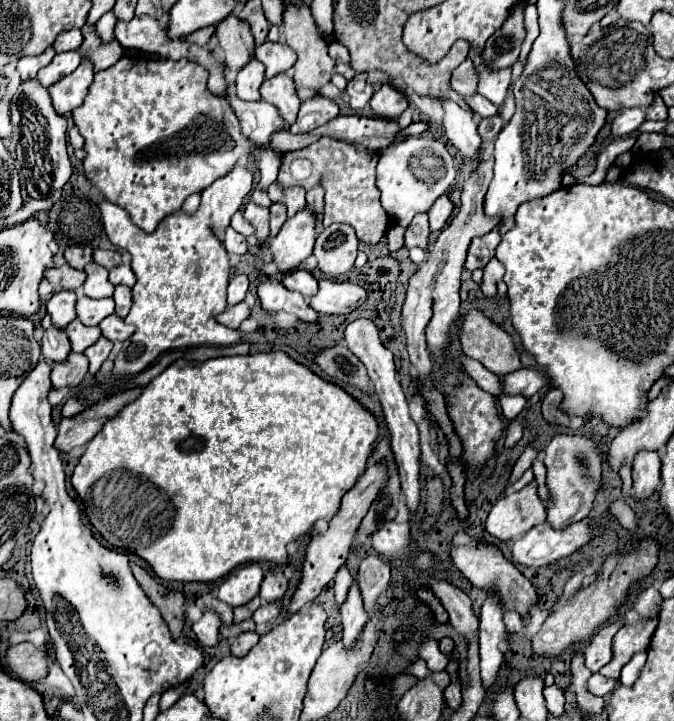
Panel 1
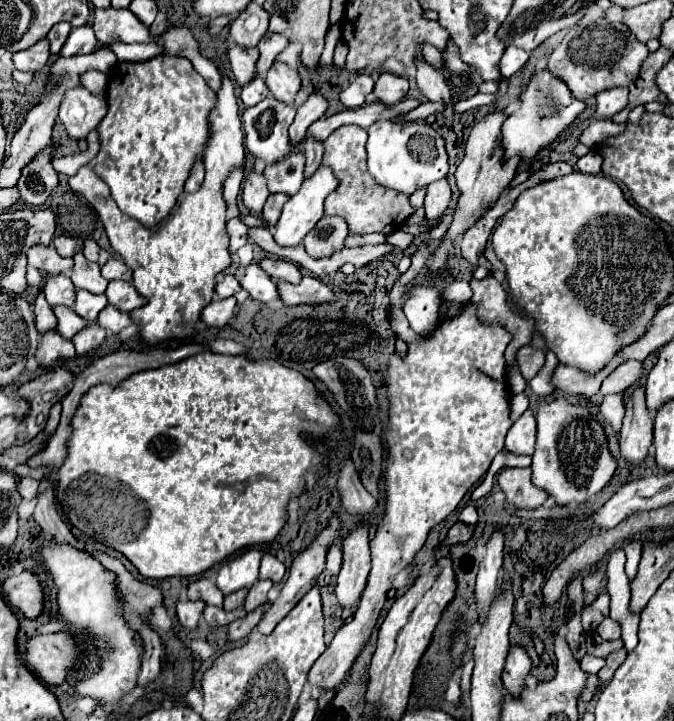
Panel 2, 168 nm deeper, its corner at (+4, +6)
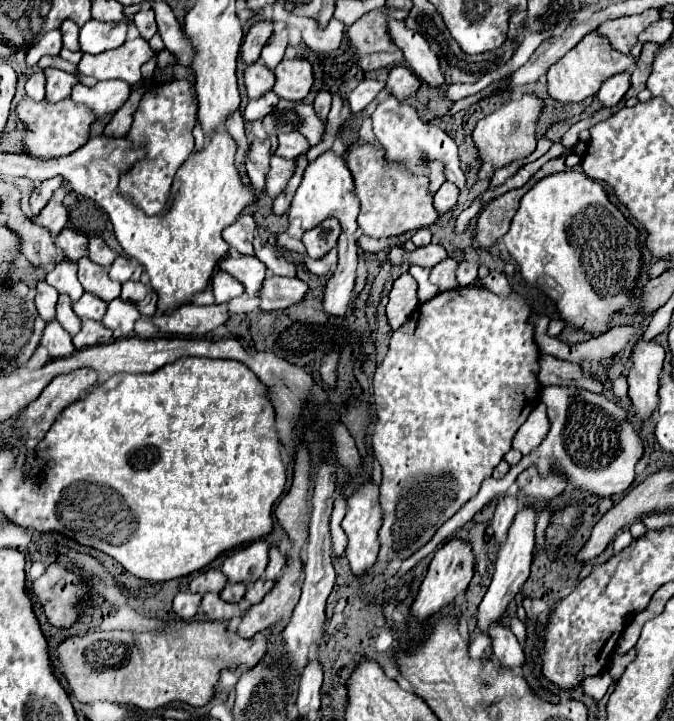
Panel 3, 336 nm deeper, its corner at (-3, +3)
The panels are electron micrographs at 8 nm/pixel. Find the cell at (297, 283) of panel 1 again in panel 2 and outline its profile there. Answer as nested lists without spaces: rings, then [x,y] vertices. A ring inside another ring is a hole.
[[[262,260],[260,268],[268,272],[268,276],[272,276],[274,280],[286,280],[290,284],[298,284],[302,280],[300,268],[286,260]]]

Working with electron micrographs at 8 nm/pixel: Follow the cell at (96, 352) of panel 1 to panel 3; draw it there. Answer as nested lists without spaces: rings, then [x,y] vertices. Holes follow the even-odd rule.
[[[81,321],[81,331],[73,337],[73,345],[75,349],[103,345],[111,341],[111,335],[113,331],[103,327],[99,321]]]

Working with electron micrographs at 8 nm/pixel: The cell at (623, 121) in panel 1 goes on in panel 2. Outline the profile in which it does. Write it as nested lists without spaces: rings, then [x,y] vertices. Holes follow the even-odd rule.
[[[610,88],[596,96],[596,118],[612,118],[628,106],[628,88]]]

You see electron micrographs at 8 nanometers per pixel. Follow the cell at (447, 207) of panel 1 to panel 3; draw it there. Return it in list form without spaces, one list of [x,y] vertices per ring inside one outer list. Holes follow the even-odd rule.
[[[445,181],[441,189],[435,193],[435,209],[439,213],[447,213],[457,203],[457,197],[459,197],[459,189],[453,183]]]

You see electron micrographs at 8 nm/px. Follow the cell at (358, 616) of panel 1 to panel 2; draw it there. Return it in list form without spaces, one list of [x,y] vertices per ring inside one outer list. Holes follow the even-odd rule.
[[[360,526],[342,540],[344,562],[338,574],[336,598],[344,608],[356,608],[366,578],[370,572],[370,546],[368,546],[368,528]]]

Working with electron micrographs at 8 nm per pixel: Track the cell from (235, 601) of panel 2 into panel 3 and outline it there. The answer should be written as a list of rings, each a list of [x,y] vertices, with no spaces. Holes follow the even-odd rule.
[[[227,583],[227,587],[223,587],[223,593],[219,593],[219,595],[227,603],[239,603],[245,595],[245,585],[243,583]]]

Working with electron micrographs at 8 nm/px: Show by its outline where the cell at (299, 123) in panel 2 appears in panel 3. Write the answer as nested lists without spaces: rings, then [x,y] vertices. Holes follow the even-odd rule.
[[[291,131],[287,135],[279,135],[279,145],[275,149],[275,155],[283,159],[295,159],[297,155],[303,155],[309,149],[307,139],[299,131]]]

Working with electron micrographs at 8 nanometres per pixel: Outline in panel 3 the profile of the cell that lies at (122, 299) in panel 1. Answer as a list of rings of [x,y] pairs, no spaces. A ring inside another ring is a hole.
[[[127,281],[123,283],[123,289],[121,289],[121,299],[135,305],[137,311],[141,315],[149,315],[153,317],[157,313],[157,293],[145,285],[145,283],[135,283],[135,281]]]

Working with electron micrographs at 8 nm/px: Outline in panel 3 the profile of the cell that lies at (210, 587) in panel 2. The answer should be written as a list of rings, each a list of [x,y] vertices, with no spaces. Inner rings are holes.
[[[205,569],[205,571],[201,571],[201,573],[189,583],[189,587],[191,587],[193,593],[203,595],[203,593],[207,593],[207,591],[219,593],[219,591],[225,587],[225,583],[227,583],[227,577],[223,575],[221,569]]]

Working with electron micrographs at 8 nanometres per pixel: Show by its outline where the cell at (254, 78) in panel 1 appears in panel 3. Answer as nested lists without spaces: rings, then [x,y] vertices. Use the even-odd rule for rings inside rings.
[[[269,91],[269,93],[265,93],[263,97],[247,103],[247,107],[245,107],[245,111],[243,111],[243,119],[245,119],[245,121],[263,119],[265,115],[269,115],[269,113],[273,111],[275,103],[279,103],[279,97],[277,97],[273,91]]]

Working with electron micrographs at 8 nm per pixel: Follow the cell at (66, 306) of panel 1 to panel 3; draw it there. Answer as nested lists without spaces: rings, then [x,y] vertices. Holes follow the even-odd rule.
[[[69,259],[55,265],[55,269],[47,275],[47,283],[59,293],[67,293],[73,303],[83,295],[83,287],[77,281],[77,263],[71,263]]]

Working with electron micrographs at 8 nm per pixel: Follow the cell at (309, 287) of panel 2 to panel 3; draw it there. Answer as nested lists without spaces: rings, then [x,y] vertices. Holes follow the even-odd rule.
[[[269,275],[263,281],[263,291],[259,291],[261,309],[275,311],[299,303],[307,293],[307,285],[297,277],[277,277]]]

